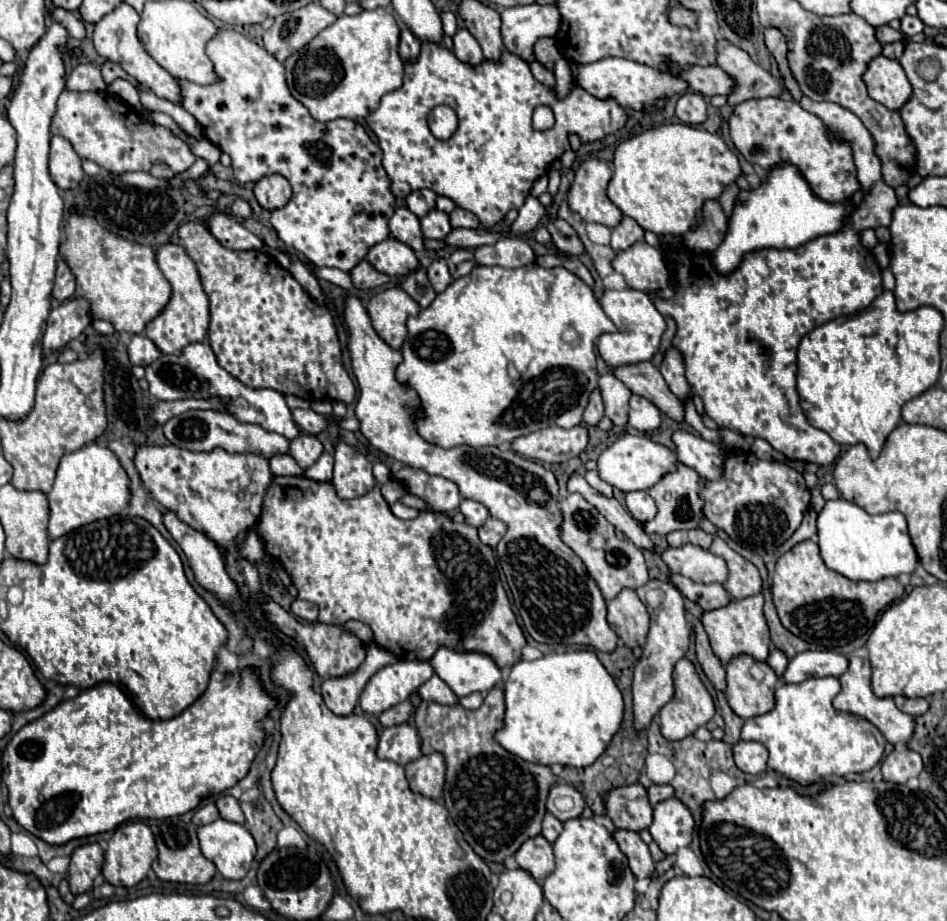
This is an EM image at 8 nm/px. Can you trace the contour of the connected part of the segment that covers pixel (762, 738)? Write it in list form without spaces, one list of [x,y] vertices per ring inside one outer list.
[[[836,677],[808,679],[796,685],[776,685],[774,709],[746,719],[742,739],[762,743],[770,753],[770,769],[802,787],[820,783],[828,775],[844,777],[848,773],[870,771],[882,759],[886,739],[870,721],[836,711],[832,699],[838,691],[840,683]]]

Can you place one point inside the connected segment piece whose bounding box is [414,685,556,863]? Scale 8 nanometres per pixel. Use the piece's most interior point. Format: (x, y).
(498, 802)

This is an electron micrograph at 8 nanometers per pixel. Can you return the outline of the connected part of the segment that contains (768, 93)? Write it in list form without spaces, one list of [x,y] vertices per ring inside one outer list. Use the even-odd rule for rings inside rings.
[[[724,39],[718,41],[716,65],[736,79],[736,89],[732,95],[728,95],[728,105],[732,107],[746,99],[780,97],[786,91],[782,77],[774,77],[772,73],[764,71],[748,57],[746,51],[734,47]]]

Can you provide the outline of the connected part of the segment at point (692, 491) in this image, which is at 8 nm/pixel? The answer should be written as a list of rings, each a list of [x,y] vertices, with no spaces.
[[[676,463],[676,469],[666,473],[654,487],[648,489],[650,497],[656,501],[658,513],[652,521],[644,523],[646,533],[658,533],[658,535],[668,535],[676,529],[694,529],[698,527],[698,521],[702,517],[702,499],[700,499],[700,475],[692,469],[686,467],[684,463]]]

